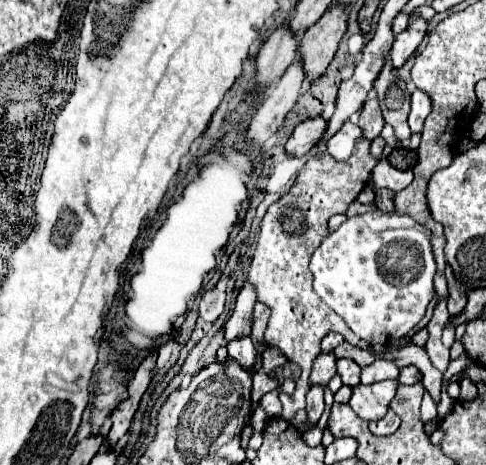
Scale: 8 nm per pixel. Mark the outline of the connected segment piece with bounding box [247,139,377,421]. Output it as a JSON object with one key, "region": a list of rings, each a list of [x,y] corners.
{"region":[[[367,139],[359,141],[349,161],[335,161],[327,153],[313,155],[301,169],[295,185],[277,203],[269,207],[269,211],[261,221],[261,233],[247,279],[255,283],[257,299],[271,309],[271,317],[265,329],[265,343],[271,347],[279,347],[289,361],[301,365],[303,369],[301,377],[297,379],[295,393],[279,395],[283,403],[281,417],[287,421],[293,417],[295,411],[305,409],[311,363],[321,353],[319,343],[323,335],[327,335],[329,331],[337,331],[345,337],[345,341],[373,351],[371,345],[359,341],[359,337],[351,333],[347,323],[337,313],[327,309],[327,305],[323,305],[323,301],[317,297],[317,293],[311,287],[309,259],[311,253],[319,247],[319,241],[329,233],[327,231],[329,217],[347,211],[347,207],[357,199],[359,191],[367,185],[375,165],[377,159],[371,157]]]}

